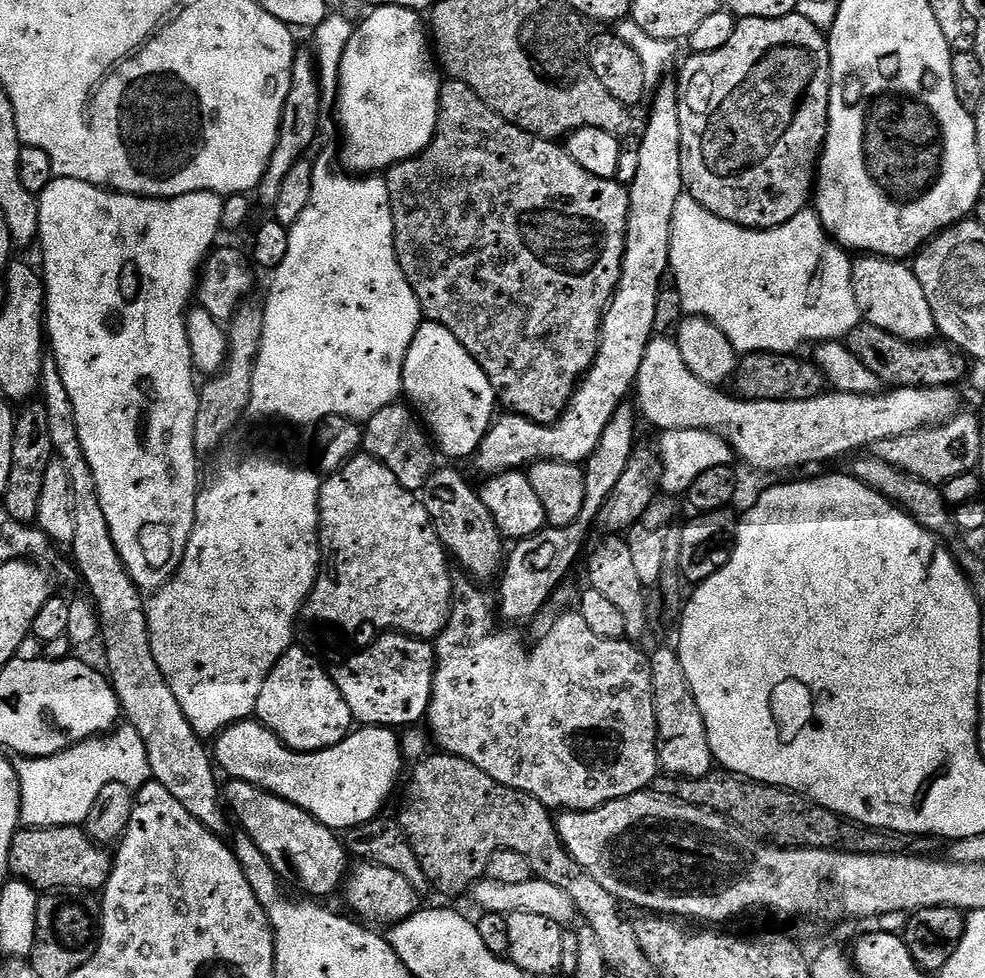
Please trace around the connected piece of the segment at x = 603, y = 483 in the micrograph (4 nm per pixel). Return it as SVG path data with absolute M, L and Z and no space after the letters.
M625 402L620 409L610 418L606 430L602 430L602 438L590 454L590 458L584 461L584 501L582 510L574 522L570 522L561 528L549 527L545 538L531 536L525 540L515 541L507 553L499 577L500 596L498 592L498 612L505 621L520 626L523 620L535 621L541 612L545 611L546 605L551 601L553 594L561 584L569 579L568 571L576 564L580 555L583 557L584 543L588 540L588 531L594 528L599 512L606 505L614 486L621 481L625 473L627 463L630 462L632 453L638 448L636 443L636 420L638 412L631 403Z

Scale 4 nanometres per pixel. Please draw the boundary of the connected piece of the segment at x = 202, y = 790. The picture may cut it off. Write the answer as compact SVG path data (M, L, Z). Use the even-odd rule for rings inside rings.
M45 359L40 375L39 395L46 410L46 423L50 425L50 438L55 459L66 466L70 477L70 490L74 498L74 542L70 552L76 559L76 568L82 579L88 583L90 600L99 613L102 625L102 642L108 651L106 676L117 694L123 719L142 738L149 758L151 779L166 786L194 818L198 818L215 836L227 837L230 816L222 803L222 784L216 781L217 769L205 741L194 730L194 726L182 714L170 682L158 670L154 662L154 650L148 637L148 614L142 590L130 578L128 567L122 562L106 523L102 502L98 502L98 482L94 482L94 470L86 462L86 450L82 450L82 438L78 438L78 418L74 418L74 402L62 383L62 374L55 360Z

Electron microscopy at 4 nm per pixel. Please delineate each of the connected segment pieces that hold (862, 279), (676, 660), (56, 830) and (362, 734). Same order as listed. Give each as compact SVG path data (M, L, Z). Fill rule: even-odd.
M864 254L853 263L852 281L861 317L903 340L928 342L937 335L934 310L926 302L926 290L907 263Z
M675 647L660 648L650 656L652 662L652 693L656 699L656 753L660 759L660 767L669 776L681 780L686 778L702 778L713 771L714 761L710 742L706 738L706 722L702 718L702 710L698 710L698 702L694 702L694 694L690 690L690 682L686 682L686 670L682 670L682 658Z
M67 824L49 828L21 827L10 846L11 875L37 890L100 890L112 873L113 853L96 843L83 827Z
M249 718L225 728L217 735L212 754L217 767L231 779L250 782L275 796L306 810L316 820L335 832L345 832L379 817L382 804L393 792L396 778L404 766L399 735L387 725L363 725L350 732L334 747L316 752L296 752L259 721Z

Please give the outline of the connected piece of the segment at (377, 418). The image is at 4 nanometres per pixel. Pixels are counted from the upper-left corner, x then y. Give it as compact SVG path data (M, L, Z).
M397 402L378 410L378 414L366 421L363 429L363 451L382 462L382 466L386 466L406 490L419 494L438 467L438 452L417 413L407 403Z

